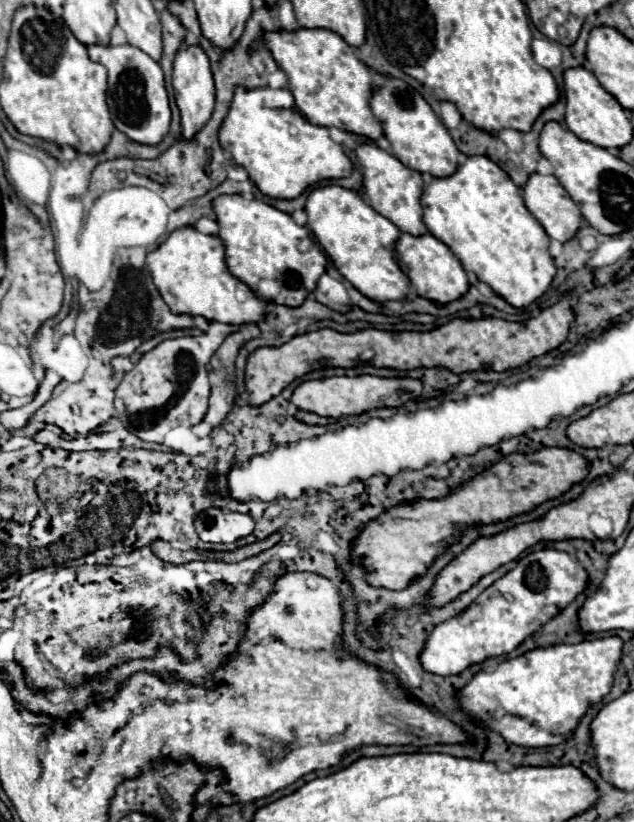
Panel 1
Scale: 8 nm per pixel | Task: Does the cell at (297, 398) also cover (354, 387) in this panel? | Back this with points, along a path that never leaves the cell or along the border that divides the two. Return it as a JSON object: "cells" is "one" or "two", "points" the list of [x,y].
{"cells":"one","points":[[322,390],[357,392]]}

